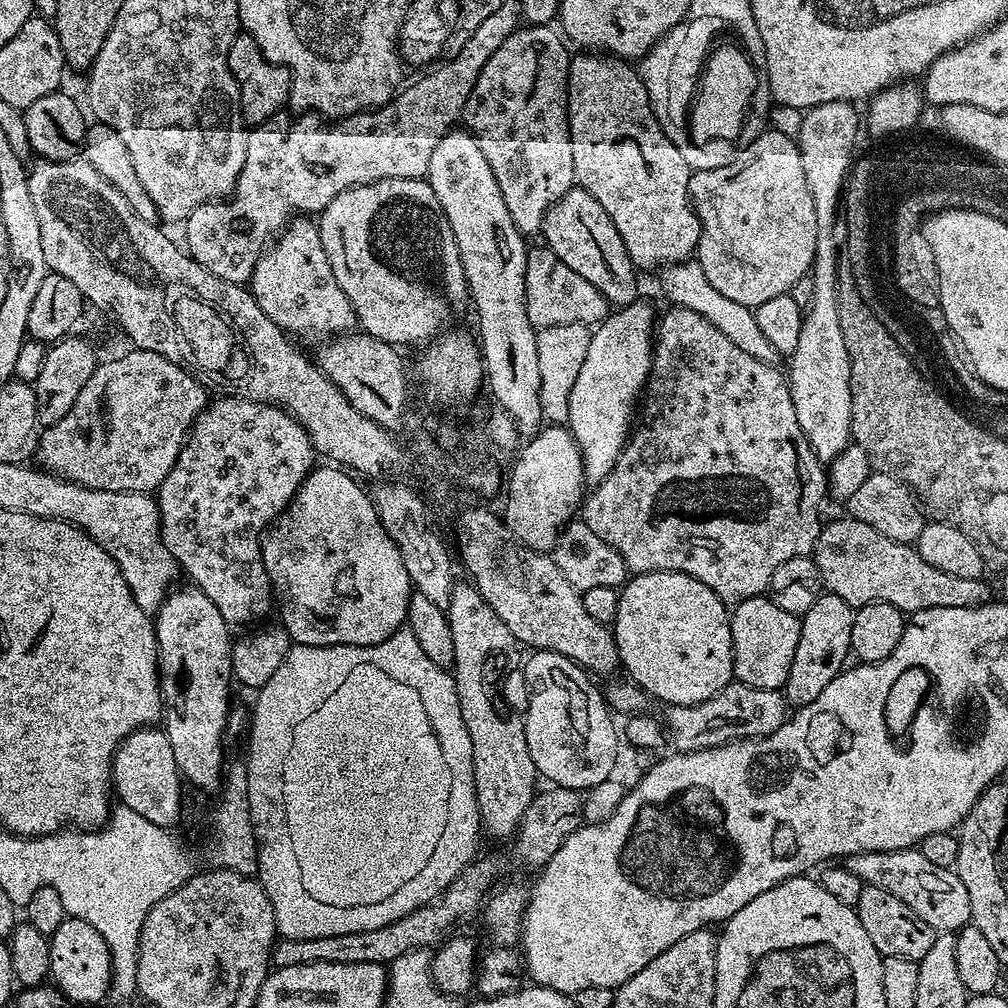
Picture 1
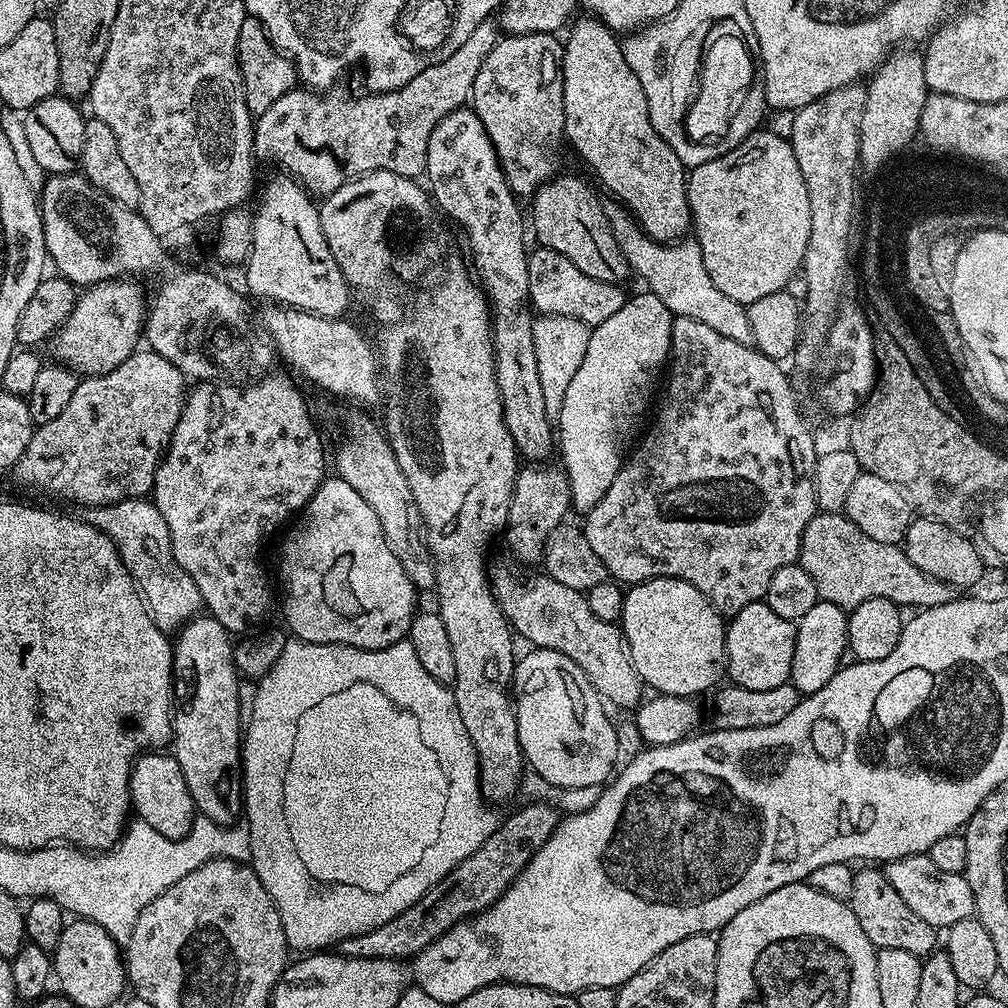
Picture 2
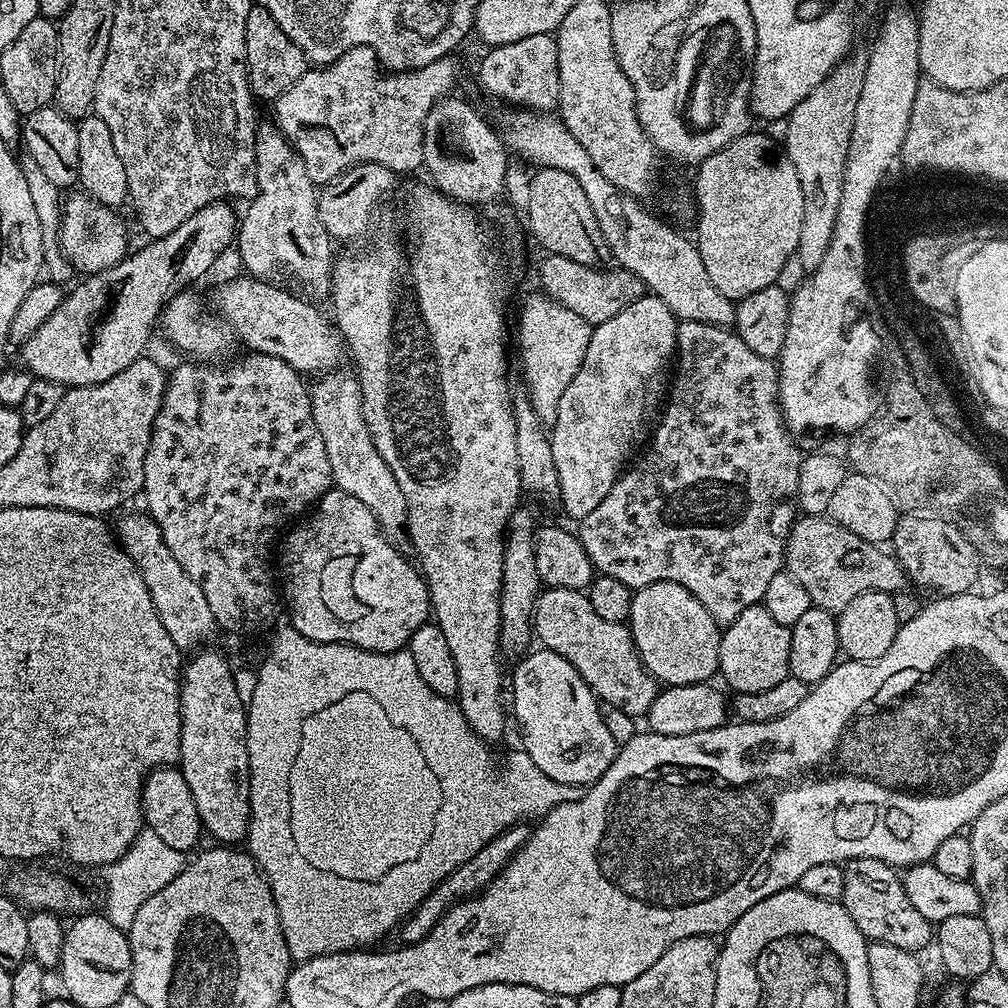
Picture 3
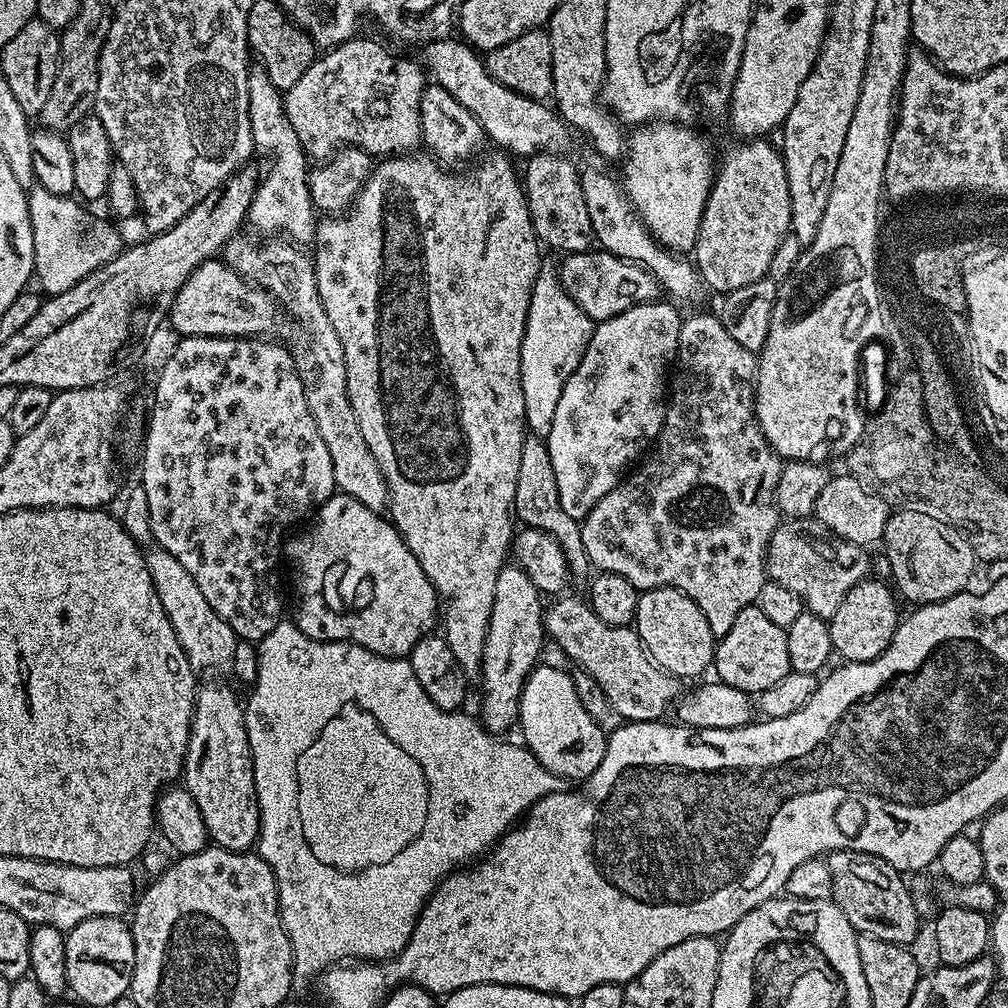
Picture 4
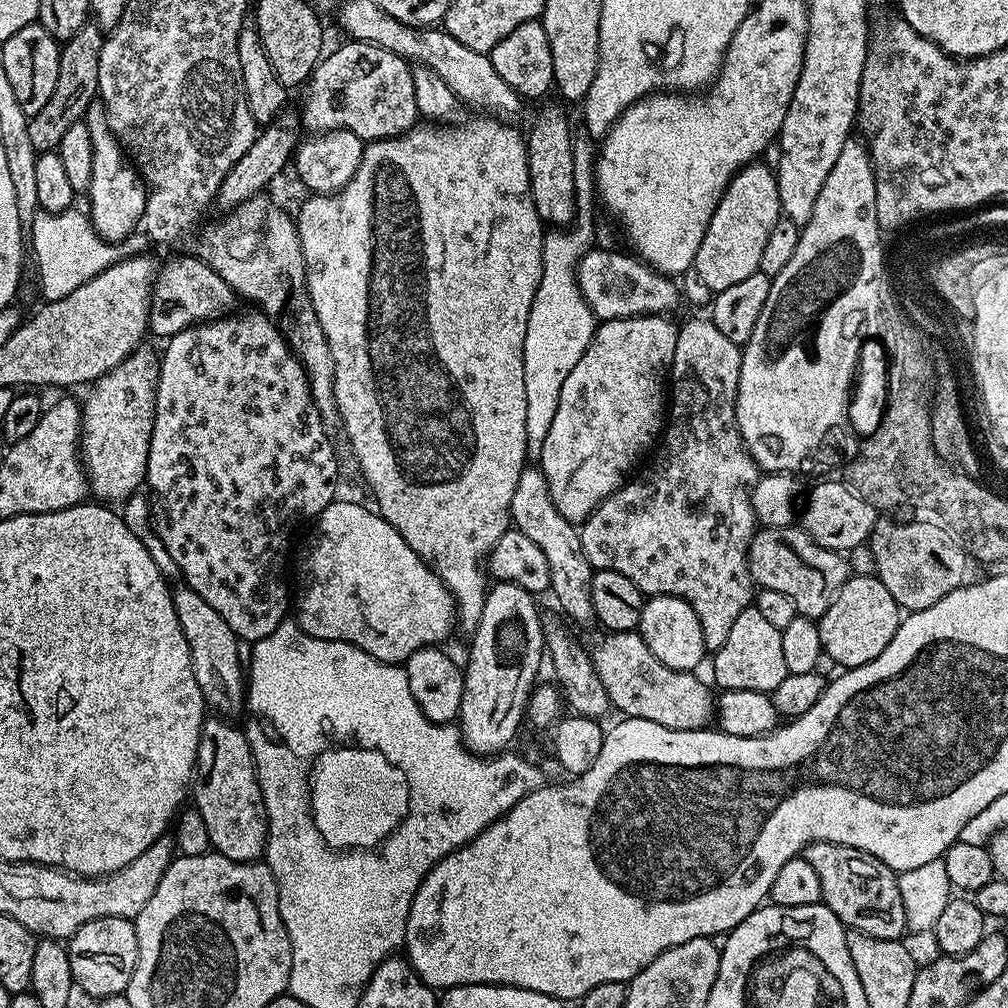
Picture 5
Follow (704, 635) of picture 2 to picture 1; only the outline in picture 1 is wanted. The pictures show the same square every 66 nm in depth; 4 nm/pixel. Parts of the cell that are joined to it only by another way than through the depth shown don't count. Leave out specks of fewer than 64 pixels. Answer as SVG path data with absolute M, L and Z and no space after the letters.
M642 572L633 575L619 589L619 593L620 601L618 602L614 635L616 637L616 649L620 655L620 663L623 671L629 672L625 673L630 677L632 683L637 684L651 699L653 696L654 699L661 700L661 705L664 706L669 704L681 704L682 706L704 704L706 698L714 698L714 694L718 694L718 690L722 690L722 686L732 683L734 677L732 674L732 618L730 608L729 605L720 601L718 594L714 594L714 590L710 590L710 586L702 586L702 582L698 582L698 578L690 578L690 574L682 574L681 572Z

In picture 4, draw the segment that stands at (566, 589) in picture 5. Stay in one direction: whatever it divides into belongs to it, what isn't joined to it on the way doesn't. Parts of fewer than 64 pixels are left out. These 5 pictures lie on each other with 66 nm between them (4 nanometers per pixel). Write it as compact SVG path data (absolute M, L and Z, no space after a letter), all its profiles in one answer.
M525 435L522 442L518 486L514 490L514 516L521 525L537 528L556 539L558 546L562 546L562 554L566 554L568 570L573 577L589 575L586 546L582 546L581 521L570 518L570 514L562 510L562 502L558 498L558 481L554 478L554 462L550 462L548 445L539 436Z

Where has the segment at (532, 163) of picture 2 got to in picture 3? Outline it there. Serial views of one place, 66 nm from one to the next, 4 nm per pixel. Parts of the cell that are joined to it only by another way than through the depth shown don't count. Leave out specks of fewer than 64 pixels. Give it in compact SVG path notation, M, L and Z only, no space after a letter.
M534 34L518 42L497 44L480 60L480 84L488 96L505 100L505 105L552 112L558 102L558 46L552 34Z

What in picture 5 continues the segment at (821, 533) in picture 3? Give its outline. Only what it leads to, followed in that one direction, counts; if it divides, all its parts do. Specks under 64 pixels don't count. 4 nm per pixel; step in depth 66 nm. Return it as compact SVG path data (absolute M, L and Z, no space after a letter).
M789 526L787 528L765 528L761 527L757 531L756 537L752 539L752 545L748 551L748 569L752 575L753 581L760 588L769 588L770 590L779 590L780 593L786 594L796 603L797 613L801 616L807 616L809 620L819 621L822 614L834 602L838 590L848 581L850 569L841 553L818 546L814 538L804 531L800 526Z

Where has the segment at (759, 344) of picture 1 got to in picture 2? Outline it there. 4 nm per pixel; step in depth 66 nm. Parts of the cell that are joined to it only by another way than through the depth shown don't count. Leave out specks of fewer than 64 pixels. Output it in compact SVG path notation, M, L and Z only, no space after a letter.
M619 202L605 203L604 213L629 269L635 275L637 272L648 283L645 284L647 291L662 298L662 302L672 311L673 317L694 318L713 330L718 330L718 334L734 338L734 342L752 344L747 307L734 302L734 298L726 298L726 294L722 294L722 290L714 286L710 274L706 274L706 262L702 262L702 250L696 239L684 238L672 243L652 240L636 223L636 217Z

